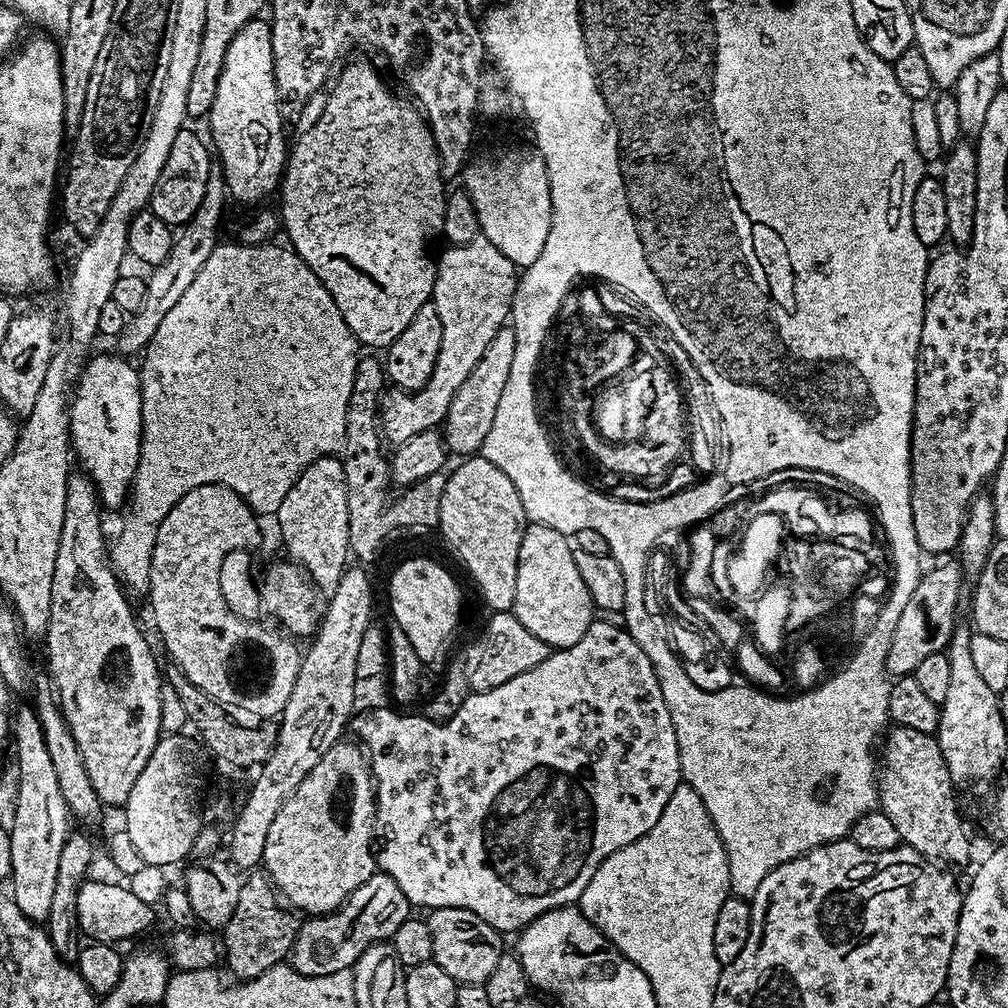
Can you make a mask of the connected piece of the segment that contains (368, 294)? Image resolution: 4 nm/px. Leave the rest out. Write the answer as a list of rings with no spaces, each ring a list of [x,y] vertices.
[[[360,60],[357,64],[348,64],[340,72],[340,77],[336,80],[336,85],[332,88],[332,93],[328,96],[328,101],[324,104],[324,113],[297,138],[291,141],[290,151],[286,156],[284,165],[284,175],[280,177],[280,208],[278,207],[278,220],[282,225],[282,232],[288,235],[287,243],[293,252],[296,252],[314,270],[318,282],[330,290],[330,298],[334,298],[334,306],[342,310],[342,318],[346,318],[346,326],[360,341],[361,345],[372,348],[387,349],[389,344],[410,326],[410,318],[418,314],[422,305],[429,303],[432,299],[432,287],[436,281],[437,257],[432,256],[432,243],[436,236],[441,235],[440,227],[444,217],[444,201],[446,199],[446,177],[440,171],[440,155],[436,149],[436,142],[432,137],[432,127],[423,112],[411,99],[403,100],[400,96],[395,96],[388,89],[388,84],[376,73],[376,68],[366,61]]]

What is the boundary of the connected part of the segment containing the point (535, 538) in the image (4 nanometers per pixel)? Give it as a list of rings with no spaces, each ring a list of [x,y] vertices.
[[[529,523],[522,534],[522,546],[518,546],[518,587],[514,589],[514,602],[510,609],[537,638],[548,644],[549,649],[559,650],[574,646],[586,634],[594,619],[594,609],[590,590],[582,582],[578,574],[578,566],[574,562],[574,549],[571,539],[558,530],[545,524]]]

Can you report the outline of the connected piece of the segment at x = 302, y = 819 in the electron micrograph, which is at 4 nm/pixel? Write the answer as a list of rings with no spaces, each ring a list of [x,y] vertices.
[[[338,742],[333,748],[326,750],[326,754],[322,754],[318,766],[314,766],[314,770],[310,770],[310,774],[302,778],[298,790],[290,794],[286,806],[278,810],[278,815],[270,826],[270,834],[266,834],[263,871],[277,893],[297,913],[308,912],[304,914],[309,917],[333,912],[346,902],[350,894],[354,894],[354,890],[358,890],[358,886],[365,884],[378,871],[374,855],[376,806],[370,761],[359,743],[344,743]]]

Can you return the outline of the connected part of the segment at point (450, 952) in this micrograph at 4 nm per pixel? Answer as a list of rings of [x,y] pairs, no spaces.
[[[433,908],[426,916],[430,926],[430,938],[434,938],[433,961],[450,978],[454,978],[457,985],[484,984],[494,971],[498,958],[506,954],[501,933],[496,931],[490,922],[482,922],[478,914],[461,908]]]

